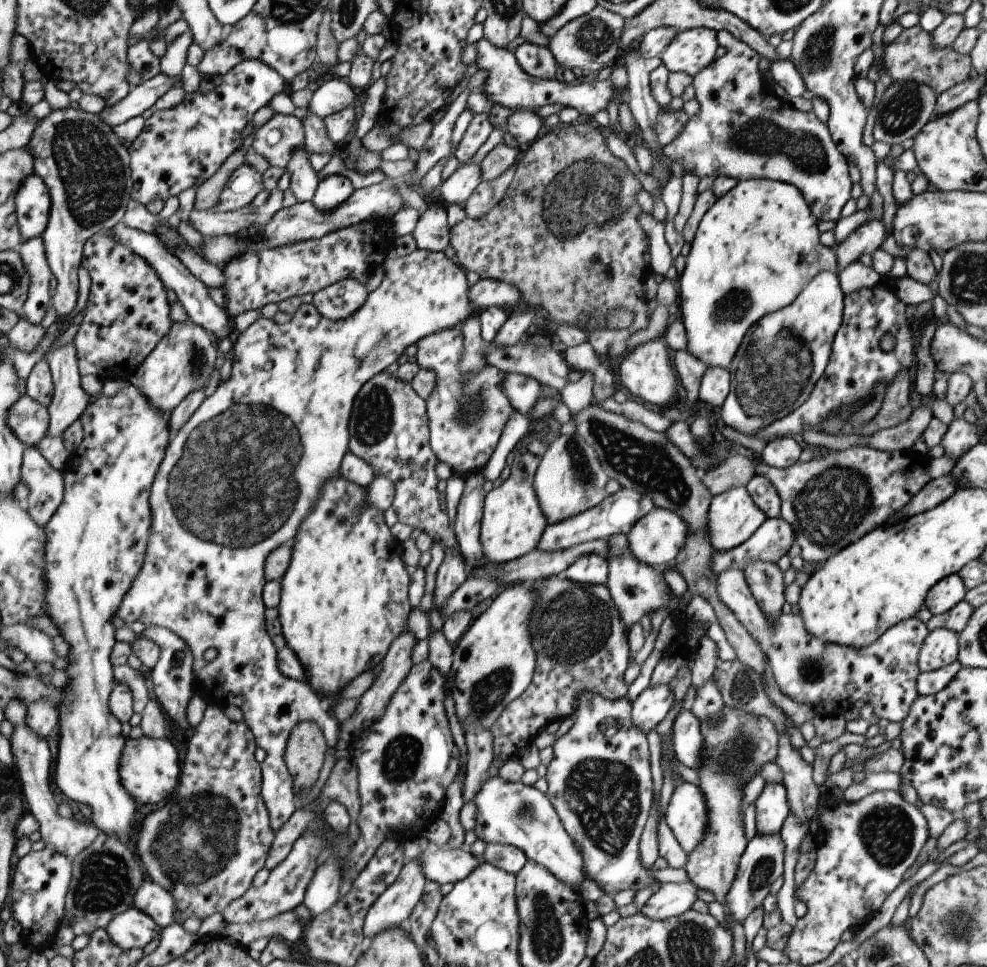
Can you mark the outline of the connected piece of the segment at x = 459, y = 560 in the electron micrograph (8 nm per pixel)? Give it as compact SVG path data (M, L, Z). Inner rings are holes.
M453 544L435 573L435 590L433 592L433 600L435 600L435 608L437 612L441 612L441 604L445 602L445 598L459 588L461 584L468 578L465 572L465 564L461 552L457 544Z

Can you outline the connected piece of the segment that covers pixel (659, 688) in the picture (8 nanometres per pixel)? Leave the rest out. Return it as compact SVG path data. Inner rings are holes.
M655 684L642 690L631 703L631 722L645 735L663 720L673 706L670 684Z

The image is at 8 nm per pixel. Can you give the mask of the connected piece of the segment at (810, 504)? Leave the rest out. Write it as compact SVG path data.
M853 446L846 450L828 450L820 458L815 456L809 462L798 461L783 469L772 468L762 462L759 464L757 459L753 472L765 476L775 488L779 496L779 517L791 526L793 542L800 548L799 556L804 566L813 569L845 546L893 519L893 514L897 514L931 480L925 468L928 460L927 454L919 454L911 448L881 451L869 446Z

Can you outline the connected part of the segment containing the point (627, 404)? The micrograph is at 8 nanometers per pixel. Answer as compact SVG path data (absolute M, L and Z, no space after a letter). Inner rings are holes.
M609 396L609 398L601 400L601 402L596 402L596 406L608 412L621 414L629 421L633 420L633 423L639 422L639 424L647 426L649 430L657 432L664 433L673 424L671 420L659 416L659 412L653 412L653 410L649 410L647 405L639 404L635 400L626 400L623 404L617 404L612 399L612 396Z

